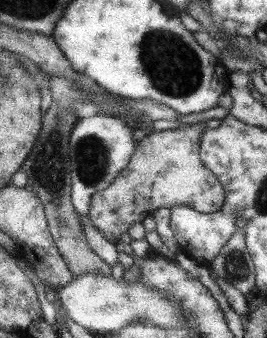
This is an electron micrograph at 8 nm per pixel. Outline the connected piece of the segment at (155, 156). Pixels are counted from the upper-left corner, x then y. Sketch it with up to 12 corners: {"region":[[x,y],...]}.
{"region":[[206,127],[140,135],[126,168],[91,198],[111,243],[158,207],[223,206],[199,160]]}

